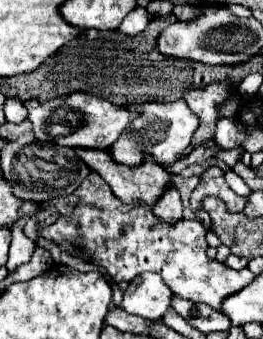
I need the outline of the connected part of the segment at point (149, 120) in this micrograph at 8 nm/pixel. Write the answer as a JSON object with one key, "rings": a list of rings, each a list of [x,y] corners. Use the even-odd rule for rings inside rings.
{"rings":[[[184,100],[176,102],[144,102],[128,106],[130,110],[140,112],[136,120],[130,122],[130,126],[120,134],[120,138],[110,146],[110,152],[116,162],[138,166],[144,162],[146,154],[150,154],[158,164],[170,166],[172,162],[178,162],[184,154],[184,150],[190,148],[194,130],[198,128],[198,116],[186,106]]]}

